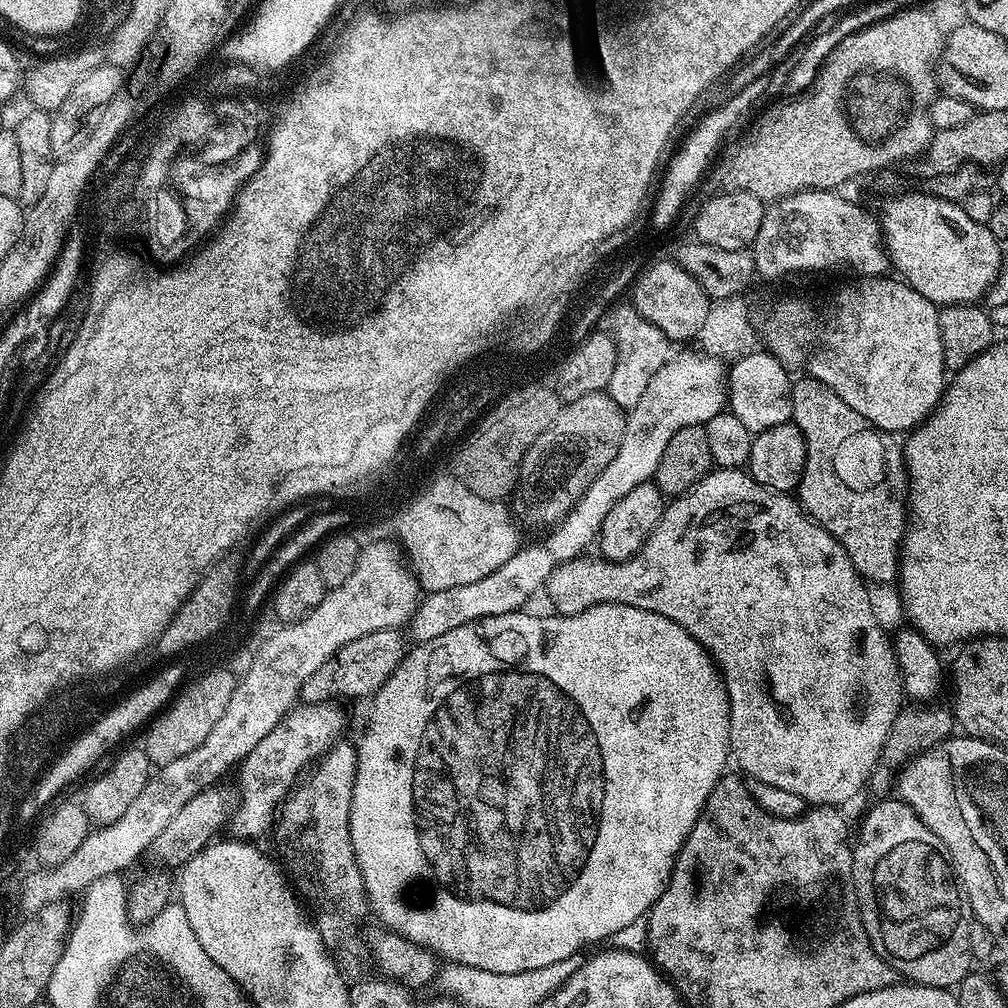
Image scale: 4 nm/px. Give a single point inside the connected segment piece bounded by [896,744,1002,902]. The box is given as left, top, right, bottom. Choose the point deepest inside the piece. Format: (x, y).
(923, 785)

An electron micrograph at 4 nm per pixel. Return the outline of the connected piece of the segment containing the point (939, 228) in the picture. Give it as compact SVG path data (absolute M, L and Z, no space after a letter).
M901 195L884 208L882 222L893 263L908 274L907 284L931 304L947 306L979 301L979 296L981 299L999 277L1001 241L996 240L988 225L975 224L959 203L942 196L919 195Z

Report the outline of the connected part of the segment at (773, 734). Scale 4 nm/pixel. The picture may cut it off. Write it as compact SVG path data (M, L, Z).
M716 468L707 472L693 488L675 497L665 507L662 518L656 523L656 529L648 535L648 543L637 556L619 562L603 558L588 559L559 564L554 574L550 574L546 593L556 607L553 609L561 616L577 616L599 604L625 604L662 614L662 618L670 618L670 622L678 622L678 626L687 630L708 651L712 661L719 667L720 675L724 677L730 702L730 752L735 763L736 760L740 763L739 771L745 777L798 794L812 806L844 806L851 796L863 790L876 764L878 768L881 763L886 734L890 734L890 726L894 726L894 718L905 699L904 688L900 684L900 667L889 633L884 633L872 609L872 600L868 597L869 585L854 570L850 554L846 554L841 544L800 507L799 499L782 492L773 492L739 468Z

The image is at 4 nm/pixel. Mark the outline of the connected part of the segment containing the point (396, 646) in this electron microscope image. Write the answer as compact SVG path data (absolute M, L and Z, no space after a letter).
M387 628L362 634L362 638L354 638L354 642L346 642L346 646L336 651L323 667L307 679L299 699L306 704L323 704L336 698L332 696L349 696L352 700L358 699L359 696L375 697L376 692L391 679L404 661L404 634L401 629Z

